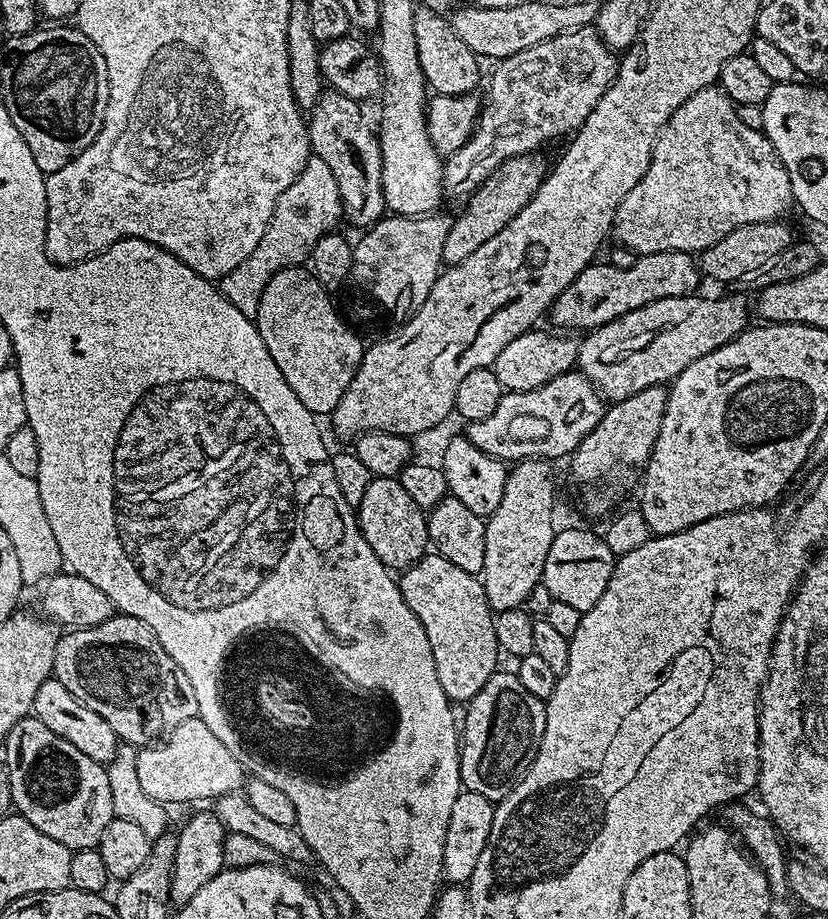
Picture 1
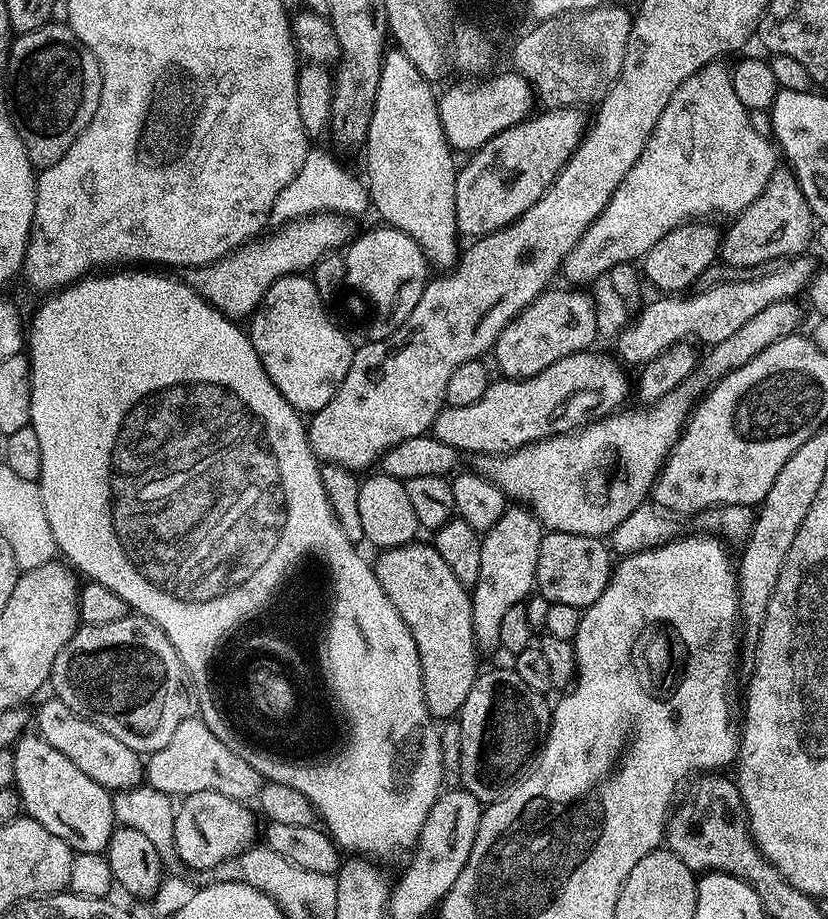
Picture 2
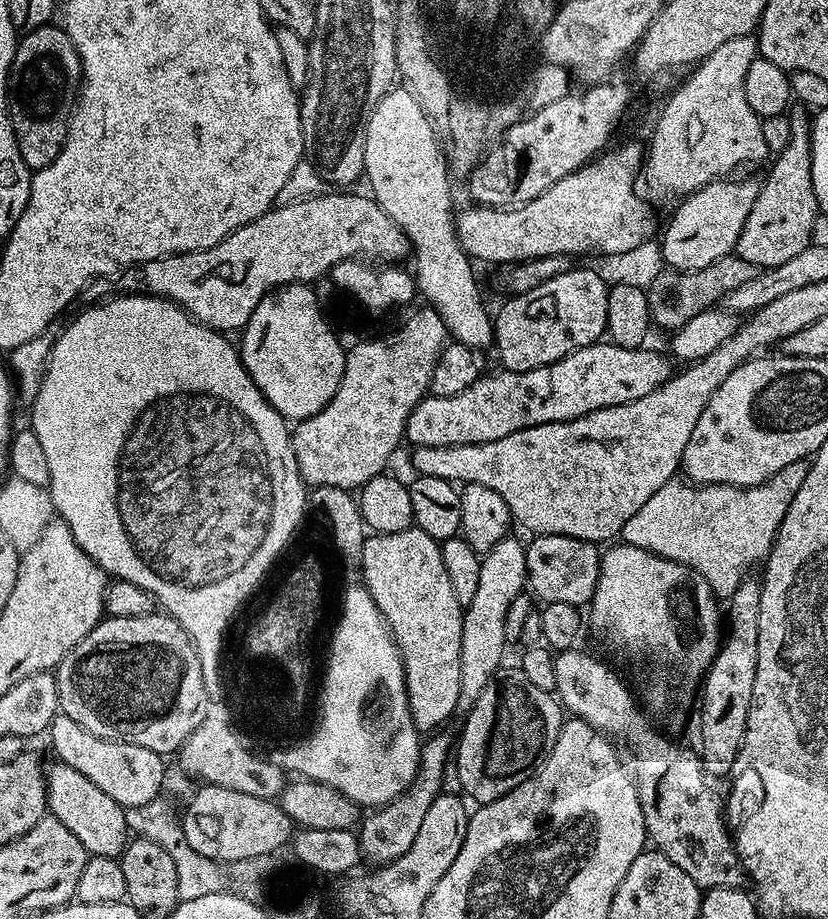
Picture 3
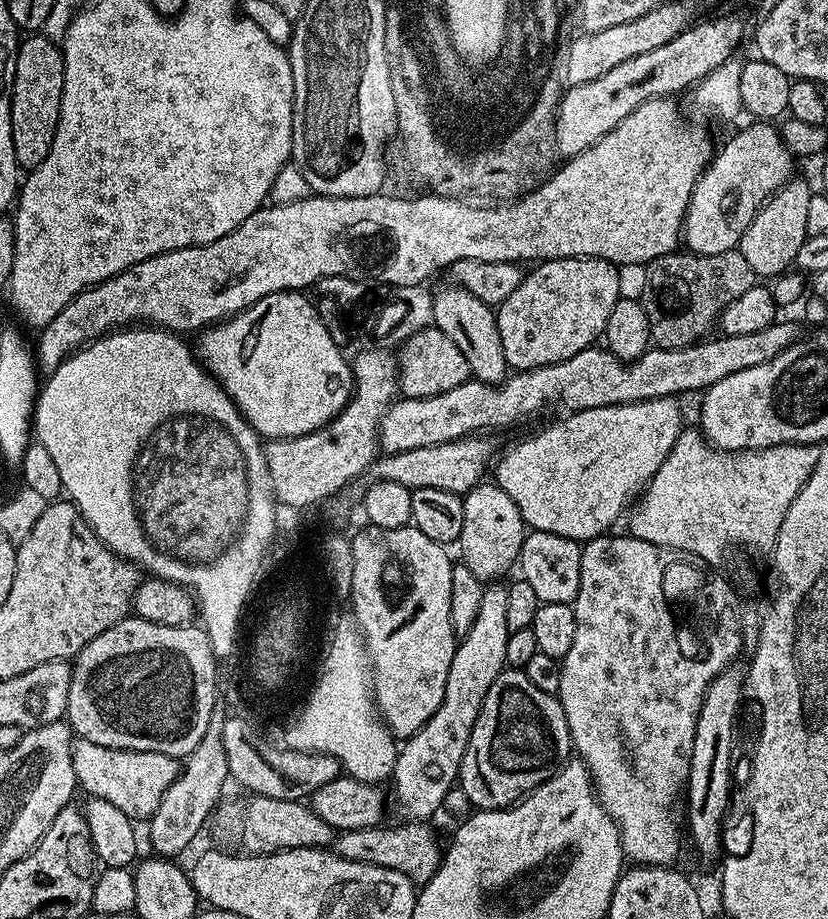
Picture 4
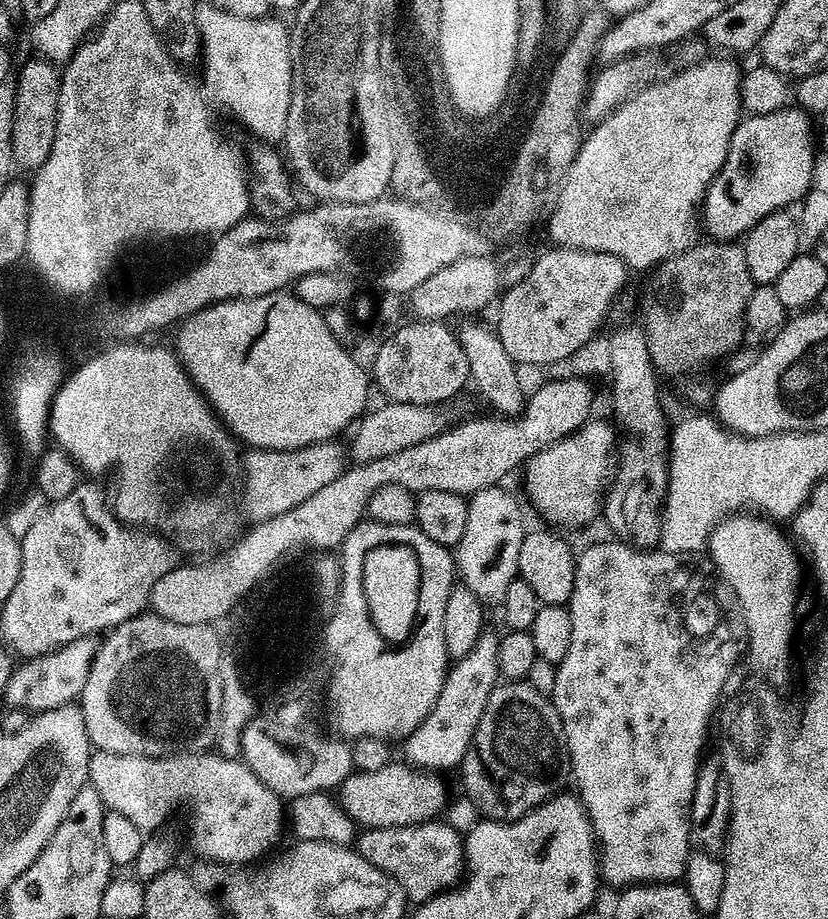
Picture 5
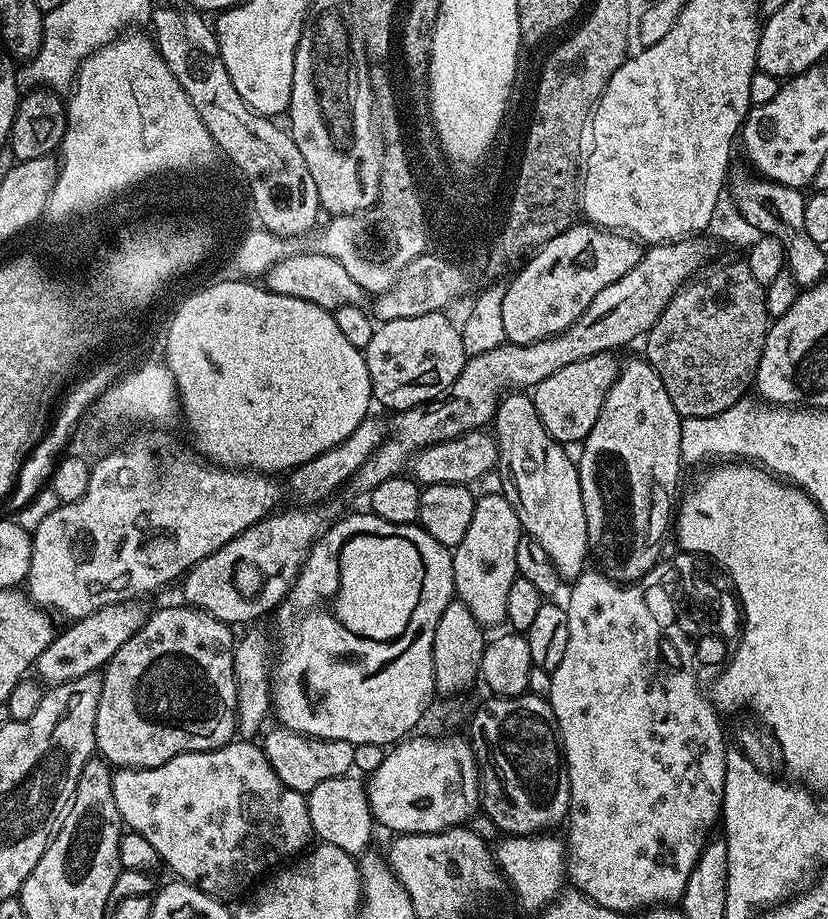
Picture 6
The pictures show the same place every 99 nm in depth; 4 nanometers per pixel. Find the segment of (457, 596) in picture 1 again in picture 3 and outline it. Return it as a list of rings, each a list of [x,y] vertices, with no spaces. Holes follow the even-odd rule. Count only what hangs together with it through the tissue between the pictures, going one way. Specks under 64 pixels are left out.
[[[410,527],[401,532],[382,532],[372,534],[364,541],[364,549],[362,550],[362,558],[360,559],[360,571],[366,578],[366,586],[369,594],[374,598],[374,602],[378,606],[378,610],[384,616],[384,621],[388,624],[388,628],[392,632],[392,638],[396,641],[396,647],[400,650],[400,655],[404,658],[404,674],[406,677],[406,687],[408,690],[408,705],[410,706],[410,714],[414,726],[419,728],[421,733],[428,734],[439,724],[444,724],[452,716],[452,711],[457,711],[460,705],[460,651],[462,650],[462,622],[464,614],[462,605],[458,602],[458,598],[454,598],[454,589],[450,587],[450,578],[446,574],[446,566],[444,559],[440,553],[440,544],[430,538],[430,534],[426,534],[418,527]]]

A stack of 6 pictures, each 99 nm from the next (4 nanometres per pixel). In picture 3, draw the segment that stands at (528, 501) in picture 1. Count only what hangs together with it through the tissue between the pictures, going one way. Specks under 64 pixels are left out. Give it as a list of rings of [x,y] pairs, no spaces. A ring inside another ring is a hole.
[[[505,536],[491,550],[483,553],[478,570],[478,590],[463,609],[459,707],[464,710],[472,707],[478,694],[486,690],[488,683],[505,663],[504,647],[509,643],[504,629],[506,610],[510,610],[510,602],[525,591],[528,583],[525,545],[519,544],[514,536]]]

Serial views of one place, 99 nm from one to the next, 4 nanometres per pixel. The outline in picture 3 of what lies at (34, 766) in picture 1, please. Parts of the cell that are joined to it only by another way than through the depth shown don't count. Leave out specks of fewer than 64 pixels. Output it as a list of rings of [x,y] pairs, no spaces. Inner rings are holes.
[[[59,762],[53,763],[53,765],[53,768],[49,767],[46,772],[48,812],[56,816],[58,822],[62,822],[62,826],[66,826],[66,830],[70,830],[70,834],[74,834],[74,838],[78,838],[78,842],[82,842],[82,846],[86,846],[86,850],[91,855],[119,857],[130,839],[130,831],[124,817],[125,808],[118,802],[114,802],[114,798],[110,798],[110,794],[105,794],[100,787],[94,786],[94,782],[90,782],[90,778],[86,778],[86,774],[78,774],[78,770],[74,770],[74,766],[66,766]]]

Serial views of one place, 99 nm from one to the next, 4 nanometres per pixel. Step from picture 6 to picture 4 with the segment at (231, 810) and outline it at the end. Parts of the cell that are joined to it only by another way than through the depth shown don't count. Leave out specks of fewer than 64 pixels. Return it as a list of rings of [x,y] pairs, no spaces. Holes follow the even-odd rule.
[[[77,739],[72,745],[72,757],[77,785],[83,791],[85,788],[89,797],[118,806],[122,814],[136,822],[147,821],[155,814],[163,794],[178,775],[177,761],[166,754],[107,748],[89,740]]]

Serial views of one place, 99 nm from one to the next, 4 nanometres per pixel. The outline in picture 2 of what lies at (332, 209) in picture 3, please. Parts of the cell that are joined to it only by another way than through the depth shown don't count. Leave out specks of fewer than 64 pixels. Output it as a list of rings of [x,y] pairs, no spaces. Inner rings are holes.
[[[320,212],[316,216],[303,216],[300,220],[277,227],[273,236],[261,235],[234,249],[213,264],[193,268],[187,273],[186,283],[208,304],[237,322],[251,317],[266,294],[268,287],[283,276],[307,273],[328,253],[335,253],[349,243],[353,235],[347,219],[333,212]]]

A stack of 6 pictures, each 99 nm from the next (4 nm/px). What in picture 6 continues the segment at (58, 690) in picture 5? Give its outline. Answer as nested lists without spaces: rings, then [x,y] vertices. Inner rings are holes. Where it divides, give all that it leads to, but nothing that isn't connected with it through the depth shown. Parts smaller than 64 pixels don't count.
[[[127,600],[114,606],[102,606],[102,610],[94,610],[94,614],[72,620],[69,628],[65,632],[57,631],[50,646],[46,646],[40,656],[36,657],[34,672],[36,670],[45,685],[55,686],[83,676],[91,676],[97,670],[103,669],[121,645],[148,621],[149,613],[144,612],[142,605],[140,600]]]

